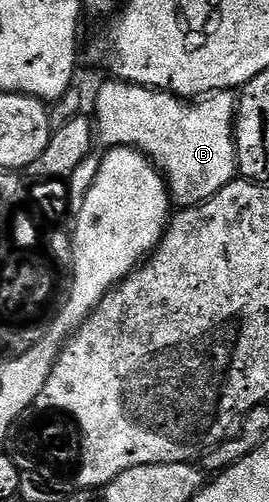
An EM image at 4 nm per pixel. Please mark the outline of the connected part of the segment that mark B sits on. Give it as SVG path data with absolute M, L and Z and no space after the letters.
M108 79L93 97L93 123L104 149L138 148L167 181L167 191L179 206L200 204L237 178L239 159L235 149L234 91L213 92L188 102L173 92Z

